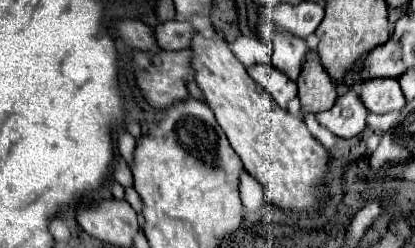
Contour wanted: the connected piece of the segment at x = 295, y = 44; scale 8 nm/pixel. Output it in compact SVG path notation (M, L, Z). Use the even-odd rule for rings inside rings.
M275 29L271 35L271 63L283 71L291 81L297 81L297 77L301 75L303 63L309 55L309 45L305 39L289 35L287 31L279 31Z

